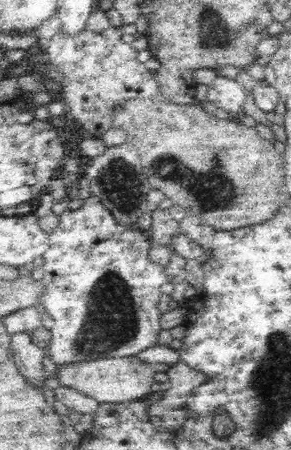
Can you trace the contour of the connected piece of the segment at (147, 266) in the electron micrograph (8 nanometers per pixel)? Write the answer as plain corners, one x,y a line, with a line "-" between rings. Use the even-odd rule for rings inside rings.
90,195
79,209
67,209
61,213
59,226
53,233
49,234
49,242
50,247
42,255
44,259
44,264
42,265
44,274
41,282
44,285
44,291
41,299
46,313
49,313
54,321
51,328
52,340
47,348
47,352
51,355
53,363
57,367
72,365
72,363
88,362
99,358
128,358
136,356
148,347
158,345
158,335
162,330
160,326
161,321
159,320
162,315
161,311
159,311
159,299
161,299
161,287
168,283
168,279
164,269
149,259
148,253
154,244
150,233
141,231
137,223
129,223
129,225
120,223
97,196

